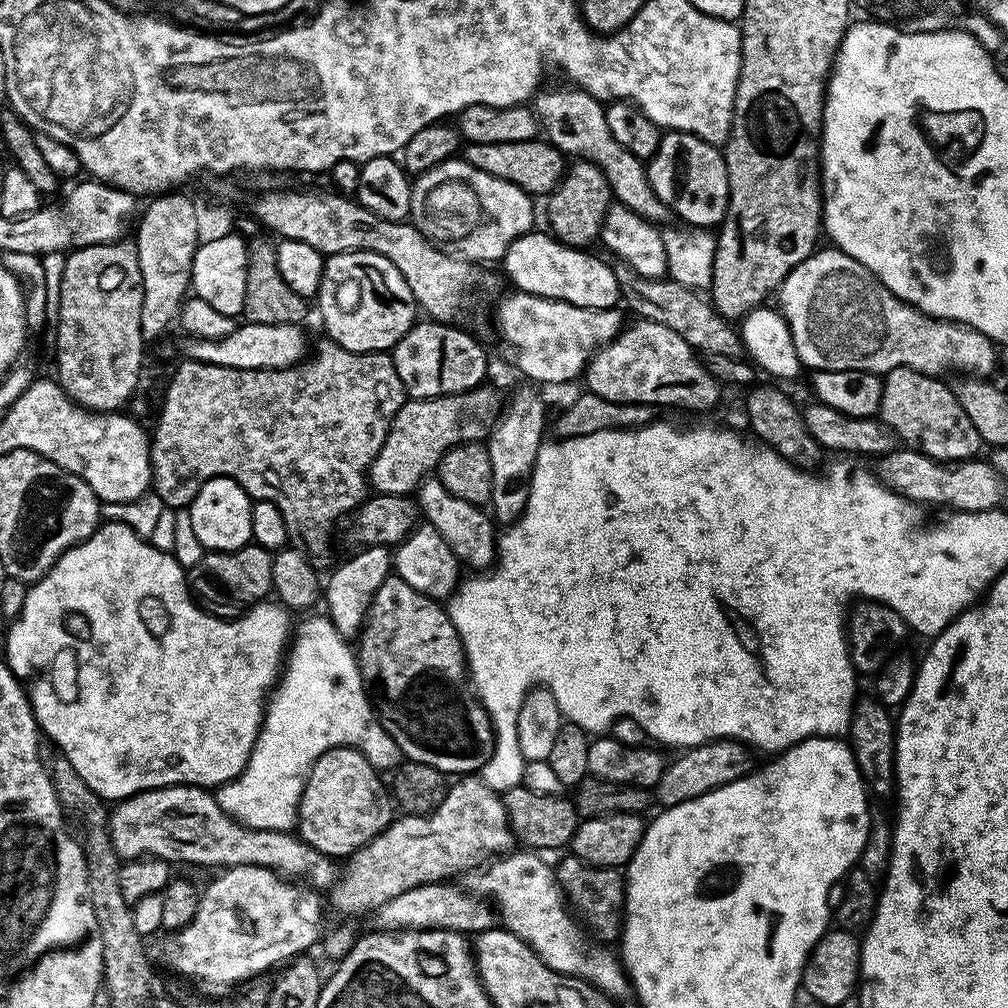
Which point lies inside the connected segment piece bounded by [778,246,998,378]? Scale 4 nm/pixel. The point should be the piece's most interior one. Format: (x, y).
(841, 317)

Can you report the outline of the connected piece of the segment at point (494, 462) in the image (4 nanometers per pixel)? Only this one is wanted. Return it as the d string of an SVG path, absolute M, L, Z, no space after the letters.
M536 386L520 388L512 396L512 401L507 401L506 407L500 413L500 419L496 421L486 440L486 447L490 454L490 466L492 467L492 499L490 501L490 512L501 525L515 524L524 512L528 504L528 486L532 482L532 471L536 465L536 459L540 453L540 445L545 443L544 427L549 427L548 408L540 397L541 389Z

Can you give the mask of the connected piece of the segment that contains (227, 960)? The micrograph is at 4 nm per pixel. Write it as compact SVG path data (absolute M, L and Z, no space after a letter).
M239 864L236 868L226 868L219 873L217 880L212 880L200 893L200 901L198 902L198 910L194 914L194 918L185 924L183 928L175 933L176 936L164 948L164 956L168 959L168 964L176 972L181 972L184 976L189 976L193 980L195 987L201 993L210 998L224 998L233 990L239 989L244 981L252 979L254 976L267 973L268 968L272 968L275 964L283 965L285 962L291 961L293 958L299 957L307 948L312 948L321 939L320 923L324 920L324 904L320 901L321 893L317 889L303 883L293 882L291 879L279 876L277 872L271 872L269 868L259 868L253 864Z

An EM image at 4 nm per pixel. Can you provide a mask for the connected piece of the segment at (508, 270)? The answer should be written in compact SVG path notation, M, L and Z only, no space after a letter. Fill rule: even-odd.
M527 232L504 251L502 265L505 274L512 279L511 287L544 300L565 300L574 306L586 308L601 307L600 288L616 290L619 286L613 265L591 256L591 251L572 248L544 232Z

